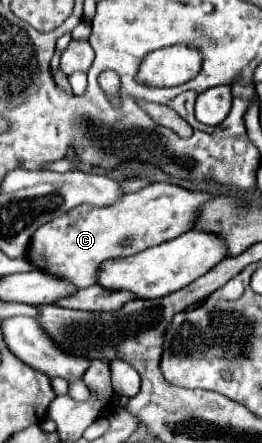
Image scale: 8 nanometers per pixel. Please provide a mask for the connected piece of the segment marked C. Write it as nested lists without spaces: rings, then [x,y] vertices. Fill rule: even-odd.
[[[151,183],[135,193],[119,197],[107,207],[83,203],[47,221],[33,233],[27,245],[27,261],[49,275],[73,283],[77,289],[91,287],[99,263],[135,255],[187,233],[193,227],[197,209],[207,199],[211,199],[207,193],[187,191],[169,183]]]

